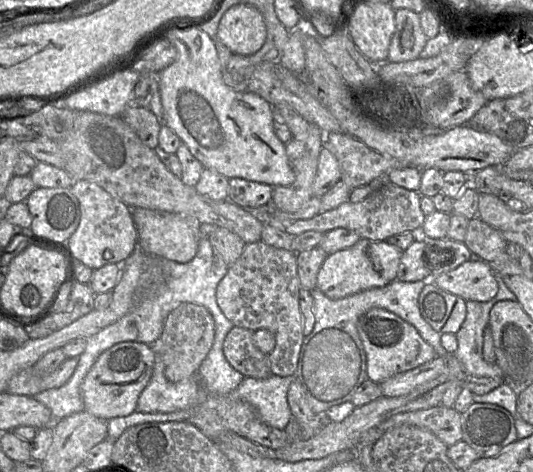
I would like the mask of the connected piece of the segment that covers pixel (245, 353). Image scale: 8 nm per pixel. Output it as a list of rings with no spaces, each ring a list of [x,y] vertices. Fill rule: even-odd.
[[[234,326],[224,339],[223,353],[230,365],[244,377],[264,379],[272,374],[269,354],[255,346],[253,333]]]

